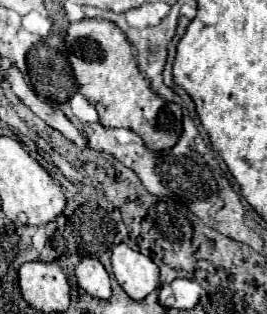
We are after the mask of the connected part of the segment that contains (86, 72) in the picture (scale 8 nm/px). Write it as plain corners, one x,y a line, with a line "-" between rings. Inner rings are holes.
95,18
73,22
67,28
65,46
77,90
97,108
99,122
105,128
131,128
151,150
169,150
175,146
181,134
181,108
151,92
131,54
131,44
113,22

